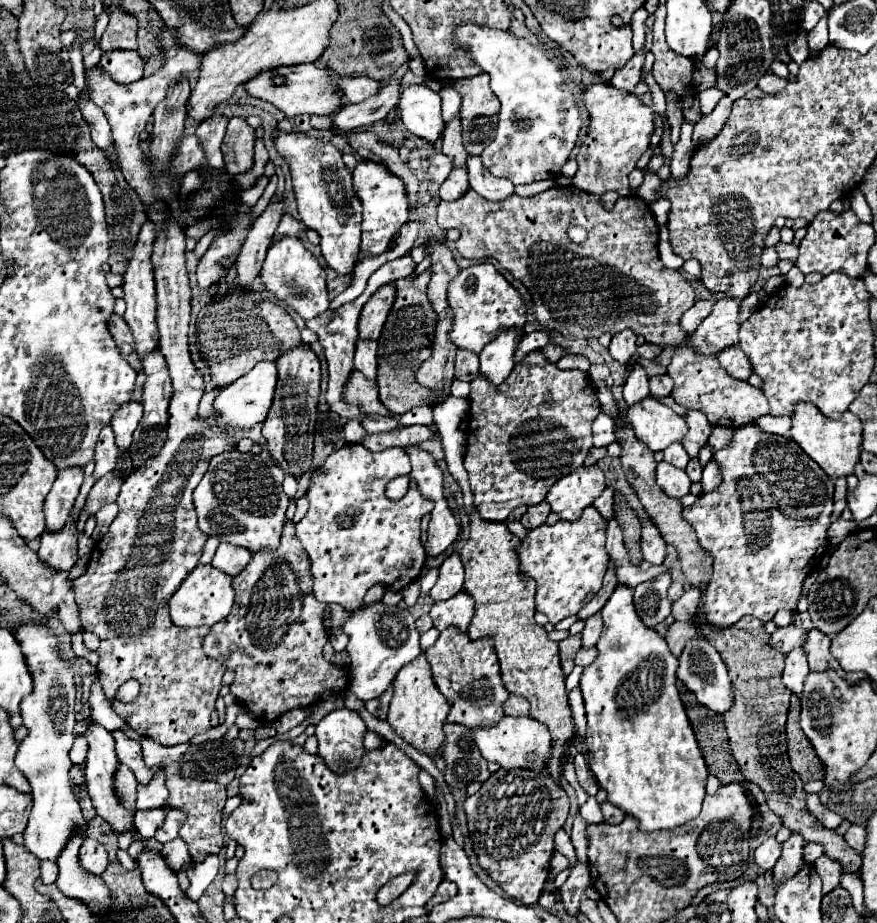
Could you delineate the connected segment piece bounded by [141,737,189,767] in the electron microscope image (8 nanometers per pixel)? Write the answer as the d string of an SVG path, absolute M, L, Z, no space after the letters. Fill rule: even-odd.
M145 737L145 739L141 739L141 747L143 747L143 759L145 759L147 767L155 767L163 759L177 759L179 755L183 755L189 749L189 743L175 745L175 747L163 747L157 741Z

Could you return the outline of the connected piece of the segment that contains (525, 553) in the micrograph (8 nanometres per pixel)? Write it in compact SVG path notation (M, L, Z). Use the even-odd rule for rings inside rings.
M587 507L583 511L581 519L577 519L573 523L571 521L557 521L555 525L543 523L541 527L529 529L527 537L517 545L521 571L527 577L537 581L537 611L545 613L553 625L563 621L565 617L577 615L579 609L585 603L589 603L593 599L593 595L601 589L605 571L609 567L609 559L607 559L607 551L605 551L605 539L607 539L605 527L607 527L607 521L599 515L599 511L595 507Z

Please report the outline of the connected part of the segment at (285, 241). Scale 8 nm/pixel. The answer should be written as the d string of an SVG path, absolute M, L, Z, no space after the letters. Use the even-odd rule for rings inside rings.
M283 237L281 241L273 243L267 251L261 281L265 289L275 295L279 301L291 305L305 321L321 315L329 309L329 297L325 287L325 271L317 263L317 259L303 247L303 243L295 237Z

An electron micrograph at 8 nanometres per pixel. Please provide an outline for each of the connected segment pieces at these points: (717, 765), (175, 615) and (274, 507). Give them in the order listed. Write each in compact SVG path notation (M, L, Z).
M695 705L687 709L687 715L709 773L715 775L723 785L731 781L745 783L745 777L741 775L739 765L731 755L723 717L717 717L713 711L707 711L707 707L703 705Z
M197 565L169 601L171 619L179 627L211 627L213 623L219 623L229 615L233 599L235 591L231 587L231 577L227 573L215 569L213 565Z
M235 449L229 453L217 455L215 459L211 459L209 471L205 473L201 483L193 491L193 503L199 517L199 529L209 537L217 537L219 541L227 539L227 543L247 547L251 553L257 553L261 549L277 549L281 531L285 525L285 511L289 507L289 497L281 489L283 477L285 475L281 467L265 453L253 455L253 453L239 453Z

